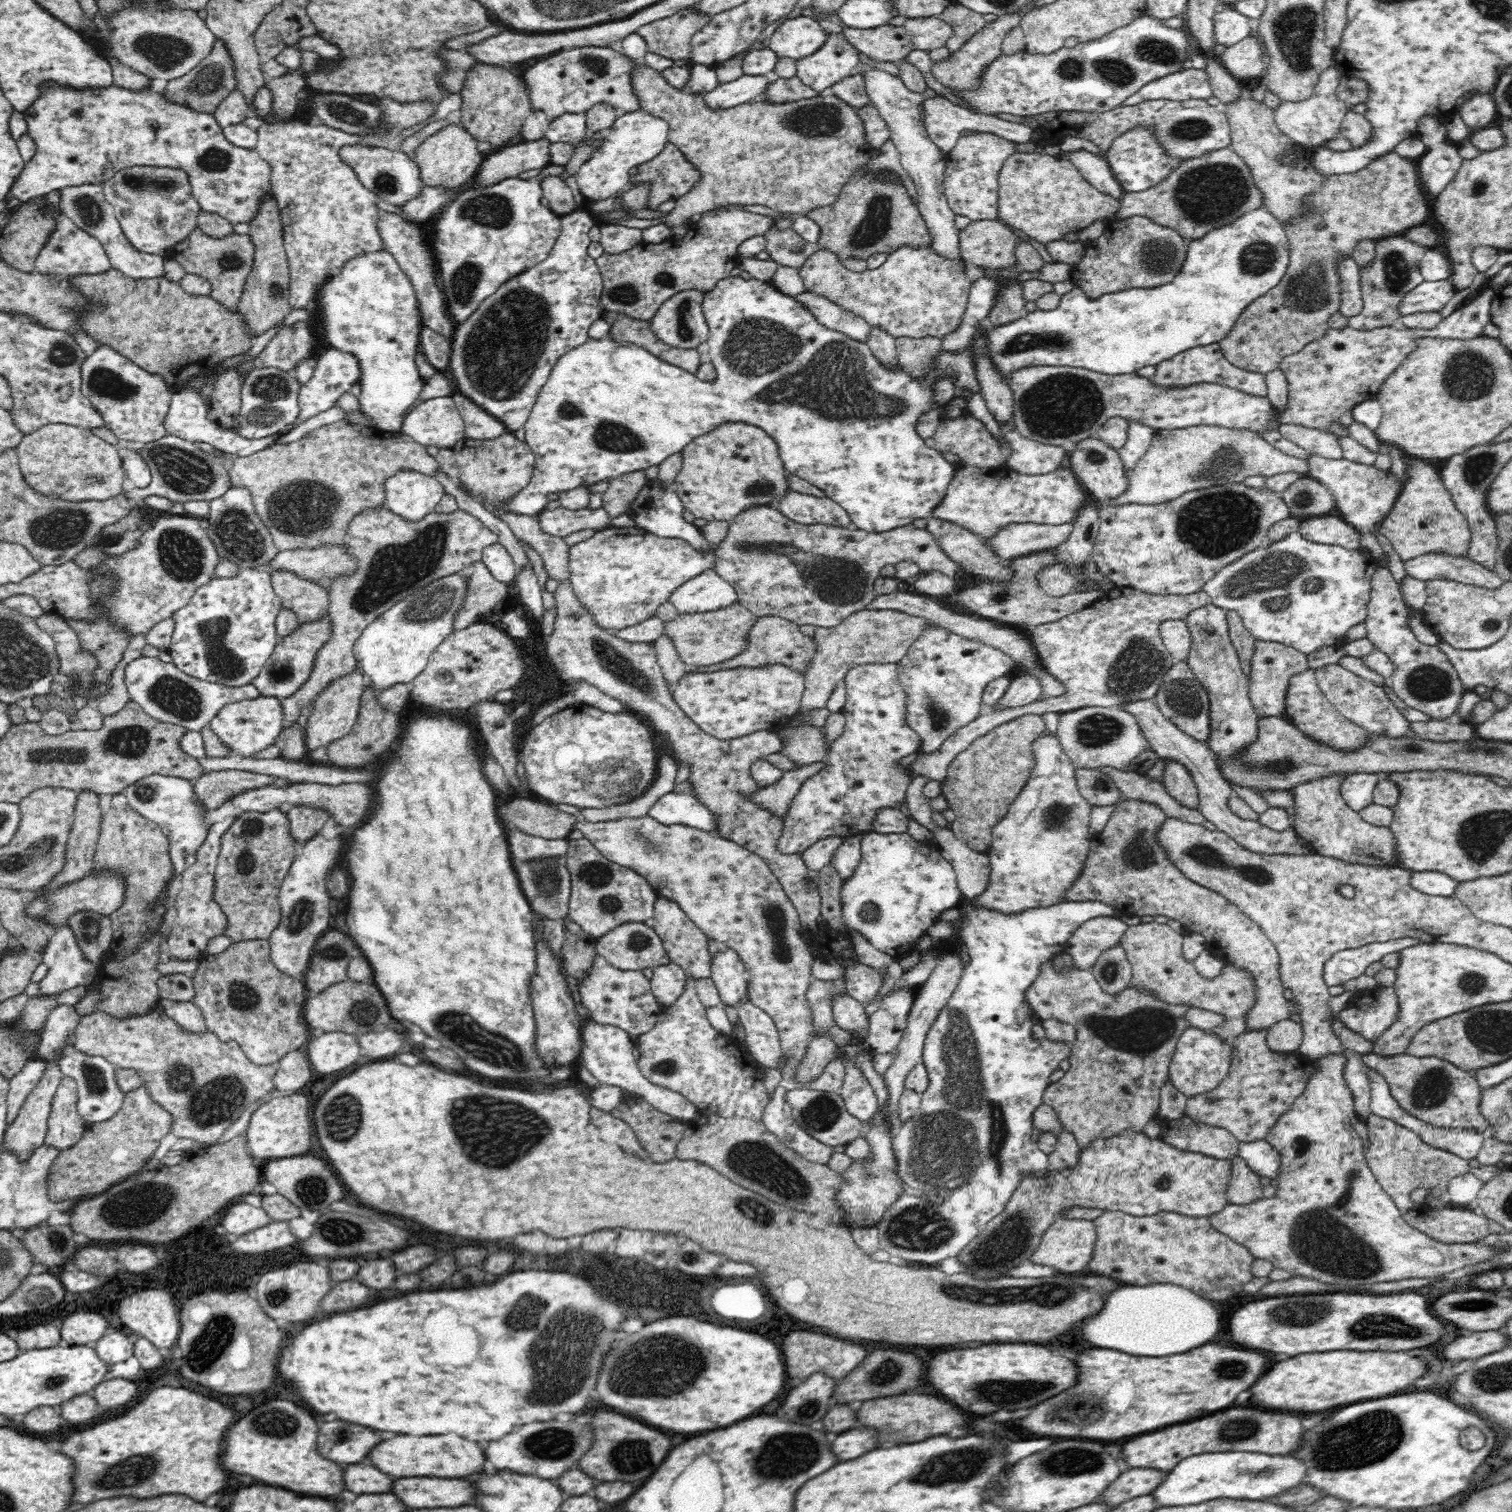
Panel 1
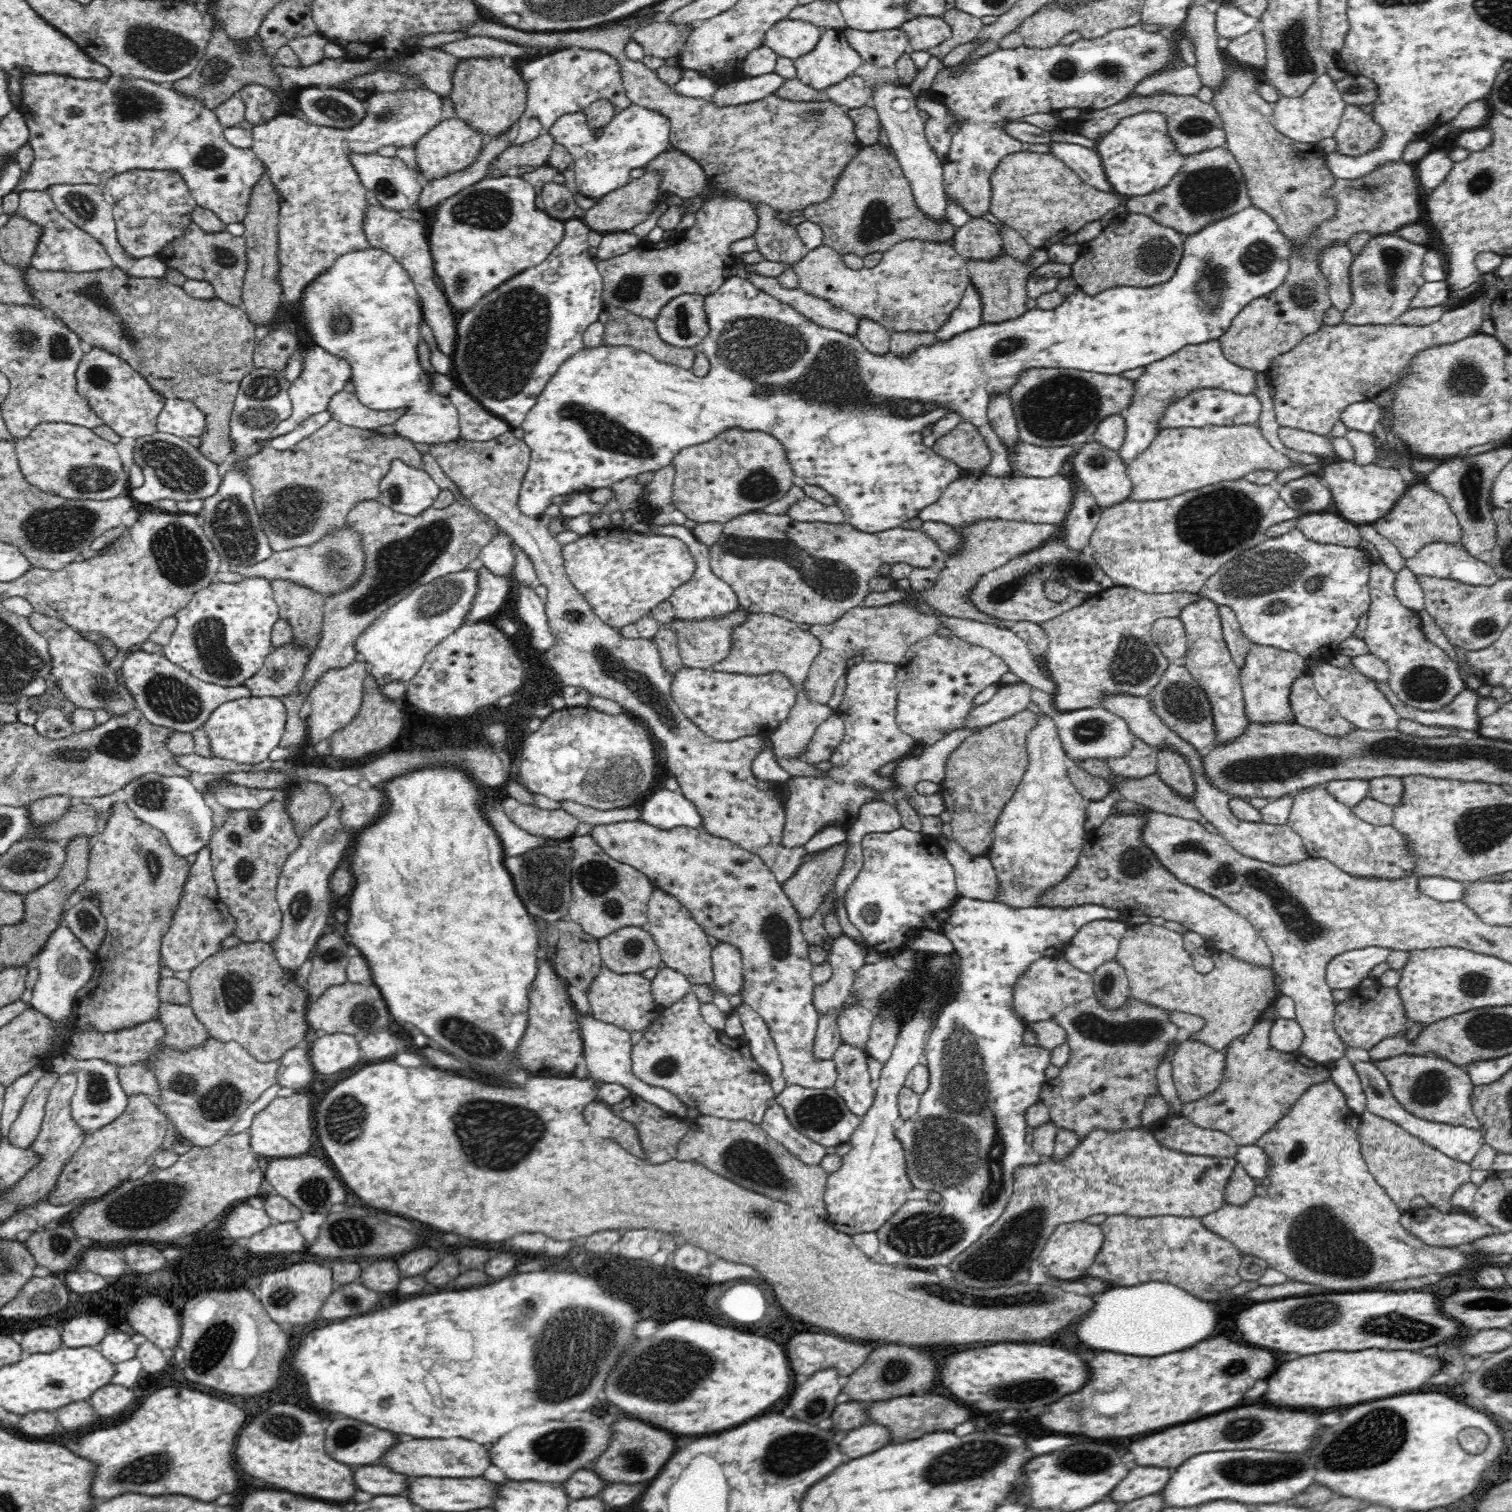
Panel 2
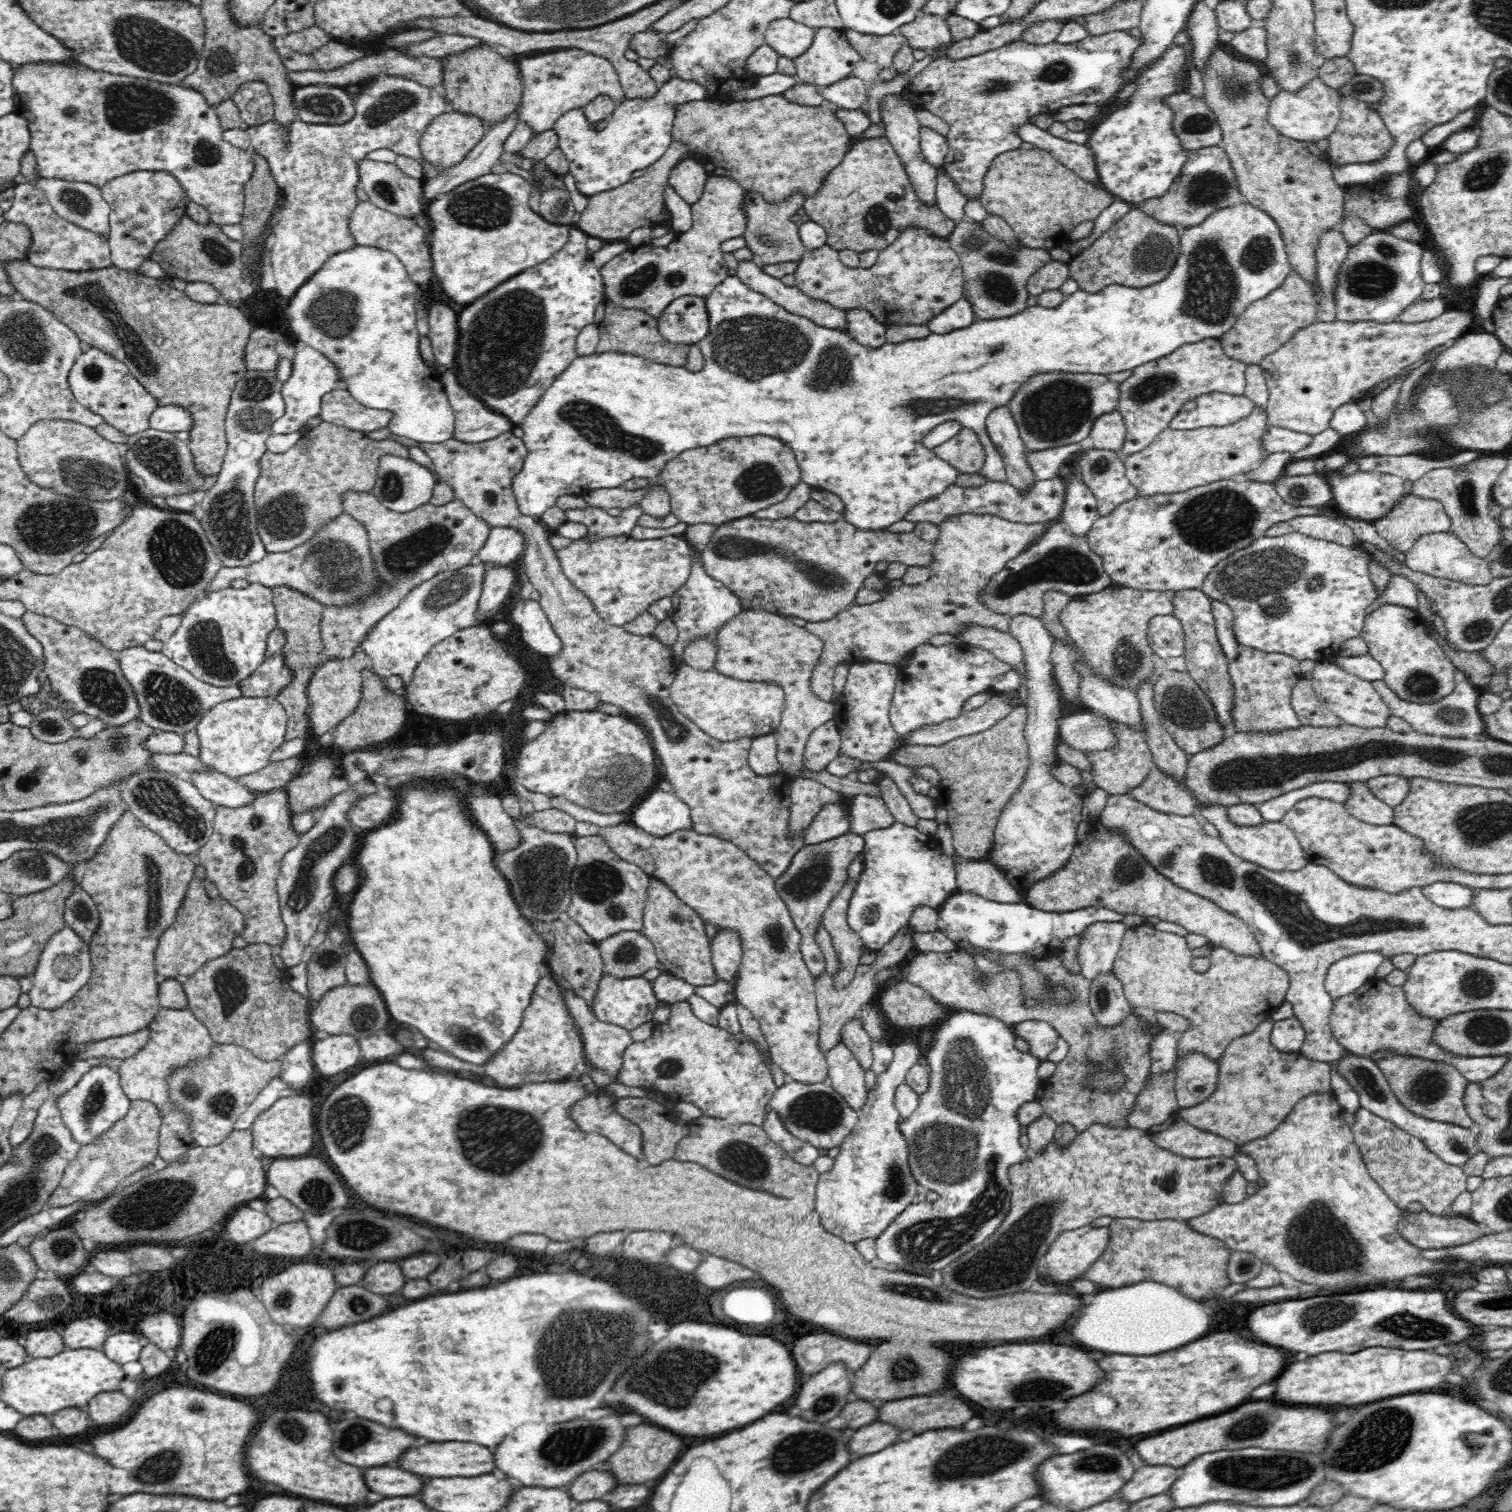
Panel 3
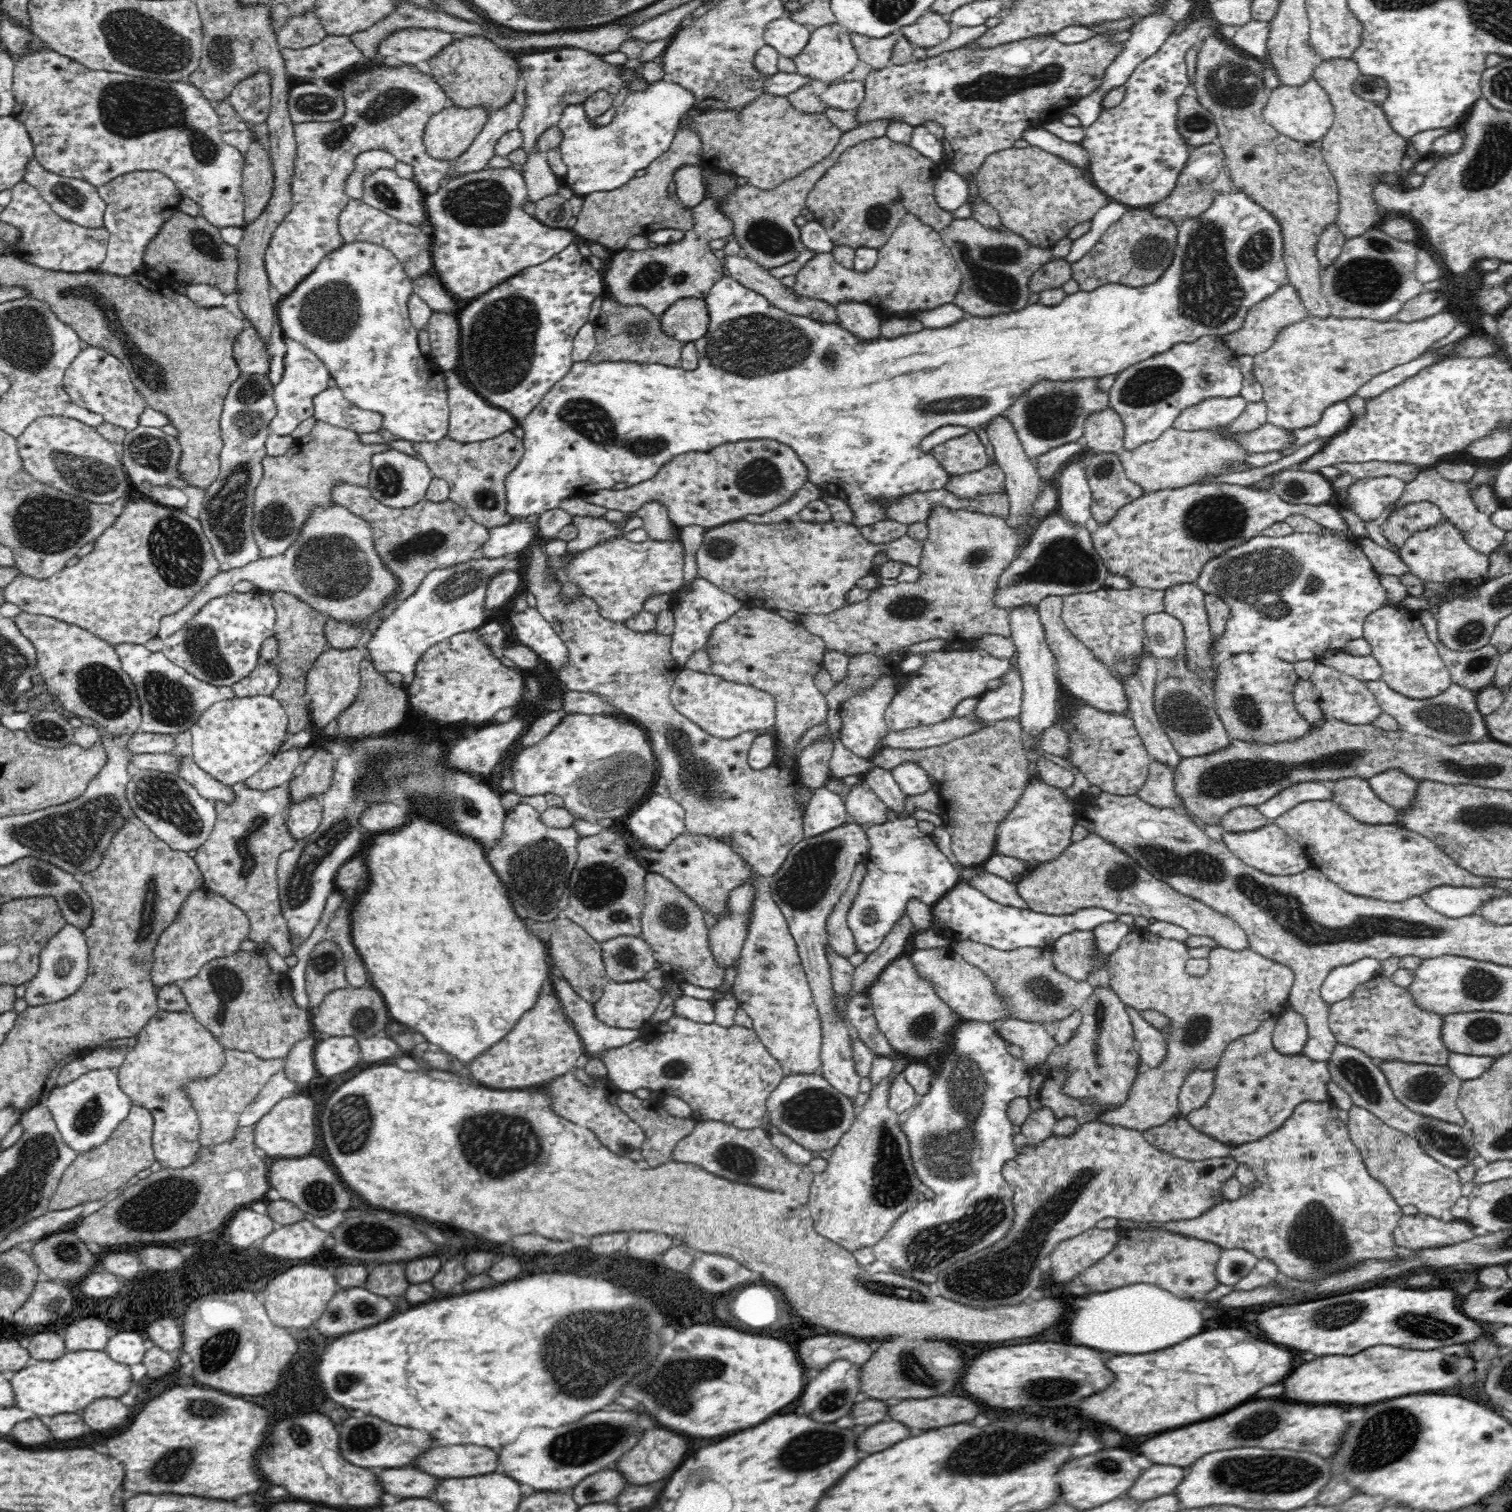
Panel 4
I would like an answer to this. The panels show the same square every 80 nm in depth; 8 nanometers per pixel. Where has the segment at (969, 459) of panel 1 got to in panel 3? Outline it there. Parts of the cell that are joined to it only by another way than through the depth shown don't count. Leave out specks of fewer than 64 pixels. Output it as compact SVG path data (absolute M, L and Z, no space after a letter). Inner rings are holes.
M964 424L956 435L932 451L962 473L963 478L974 477L981 472L986 462L986 452L977 431Z

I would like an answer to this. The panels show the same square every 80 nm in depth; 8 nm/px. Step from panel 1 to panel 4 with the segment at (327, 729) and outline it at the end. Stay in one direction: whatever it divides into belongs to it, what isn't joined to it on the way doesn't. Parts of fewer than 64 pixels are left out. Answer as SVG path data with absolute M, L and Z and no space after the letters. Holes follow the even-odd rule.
M356 647L345 651L328 648L314 661L307 674L305 689L310 703L311 721L318 729L324 730L356 700L361 687L359 668L366 657L365 650Z

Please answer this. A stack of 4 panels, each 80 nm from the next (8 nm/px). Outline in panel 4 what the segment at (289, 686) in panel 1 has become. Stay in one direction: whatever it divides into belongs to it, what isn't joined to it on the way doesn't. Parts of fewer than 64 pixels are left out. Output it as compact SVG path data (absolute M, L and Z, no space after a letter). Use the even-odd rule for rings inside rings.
M274 661L260 663L240 682L231 686L235 695L240 698L253 697L256 695L270 695L280 684L280 673Z

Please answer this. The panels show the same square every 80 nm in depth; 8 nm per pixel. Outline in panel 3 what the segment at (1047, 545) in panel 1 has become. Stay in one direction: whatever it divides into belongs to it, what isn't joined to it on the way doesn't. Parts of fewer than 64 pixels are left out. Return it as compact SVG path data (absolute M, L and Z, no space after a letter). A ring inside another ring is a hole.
M964 514L964 516L950 518L950 520L942 522L939 526L939 539L933 543L933 560L935 561L929 566L931 577L927 582L920 584L920 586L889 587L884 591L886 594L884 600L874 604L848 607L827 621L806 623L805 629L819 636L823 642L822 654L816 662L810 678L812 693L816 697L826 702L832 699L832 696L834 696L833 678L842 666L868 661L898 665L906 654L912 652L916 646L927 642L929 638L936 636L936 634L947 632L956 635L956 632L960 632L968 624L980 624L1002 632L1009 632L1009 617L986 609L986 606L980 603L979 595L985 590L990 578L996 572L1004 570L1004 566L1007 565L1008 561L1022 554L1032 543L1035 543L1045 532L1048 532L1050 524L1025 524L1006 521L1004 518L996 516Z

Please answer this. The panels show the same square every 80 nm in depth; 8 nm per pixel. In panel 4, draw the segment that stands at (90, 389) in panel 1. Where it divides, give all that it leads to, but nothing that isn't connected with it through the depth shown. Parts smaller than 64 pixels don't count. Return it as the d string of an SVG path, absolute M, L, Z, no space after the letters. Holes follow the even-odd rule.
M89 346L81 350L63 376L63 387L78 406L103 416L103 422L125 428L139 427L139 416L147 409L145 398L136 390L124 363L100 347Z

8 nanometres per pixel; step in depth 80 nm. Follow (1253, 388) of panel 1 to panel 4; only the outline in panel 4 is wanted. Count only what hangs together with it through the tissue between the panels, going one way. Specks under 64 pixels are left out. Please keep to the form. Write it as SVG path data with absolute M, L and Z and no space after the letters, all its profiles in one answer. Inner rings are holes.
M1212 335L1194 342L1175 344L1170 350L1119 372L1109 390L1109 397L1111 407L1123 420L1123 449L1136 450L1174 427L1173 422L1184 408L1212 396L1238 396L1240 390L1242 372L1237 356L1226 347L1223 337Z

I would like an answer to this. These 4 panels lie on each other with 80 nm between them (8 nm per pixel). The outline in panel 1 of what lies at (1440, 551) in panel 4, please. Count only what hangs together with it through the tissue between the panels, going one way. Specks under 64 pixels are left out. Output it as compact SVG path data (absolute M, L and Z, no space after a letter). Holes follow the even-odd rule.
M1440 553L1425 554L1406 561L1404 570L1408 576L1421 581L1451 580L1487 590L1498 590L1505 584L1495 571L1488 570L1473 559Z

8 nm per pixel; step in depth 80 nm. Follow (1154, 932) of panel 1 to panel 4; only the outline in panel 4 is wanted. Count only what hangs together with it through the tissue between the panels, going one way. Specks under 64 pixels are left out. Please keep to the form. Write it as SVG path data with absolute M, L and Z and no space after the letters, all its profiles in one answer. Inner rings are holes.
M1135 927L1122 940L1118 950L1112 953L1109 964L1109 984L1116 990L1116 995L1124 1005L1136 1010L1157 1010L1173 1020L1173 1027L1166 1029L1168 1034L1168 1052L1162 1066L1150 1070L1145 1068L1137 1074L1129 1097L1120 1108L1106 1111L1101 1121L1109 1125L1120 1125L1124 1128L1145 1131L1160 1126L1178 1115L1178 1092L1193 1067L1204 1071L1215 1070L1220 1058L1230 1042L1236 1038L1254 1032L1261 1022L1273 1019L1288 1007L1288 998L1294 984L1294 973L1288 966L1265 958L1255 951L1232 950L1216 947L1212 950L1209 970L1204 976L1192 976L1186 972L1186 964L1190 960L1190 950L1185 942L1170 938L1161 938L1142 928Z

